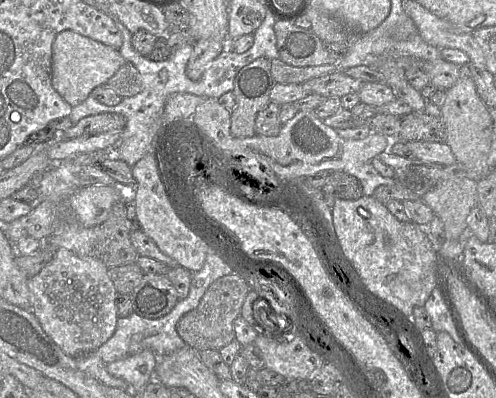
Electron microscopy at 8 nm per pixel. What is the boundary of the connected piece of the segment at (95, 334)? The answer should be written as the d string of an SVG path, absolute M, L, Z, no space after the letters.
M65 248L52 249L54 256L38 274L29 278L31 311L47 335L68 355L83 356L95 352L114 333L118 314L117 290L109 275L109 268L96 256L78 256Z

